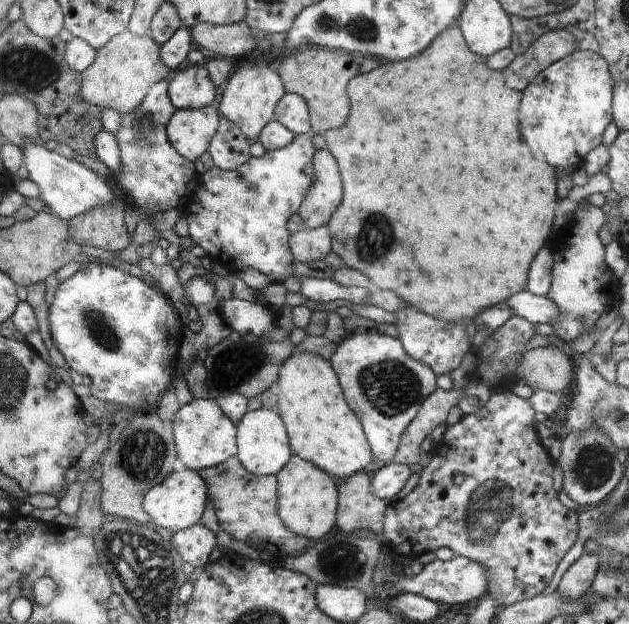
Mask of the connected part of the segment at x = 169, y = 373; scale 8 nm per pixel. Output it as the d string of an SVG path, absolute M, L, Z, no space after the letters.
M96 260L60 284L50 314L58 349L73 370L92 378L94 397L122 403L138 413L156 412L177 377L178 355L187 328L182 308L176 306L155 284Z

